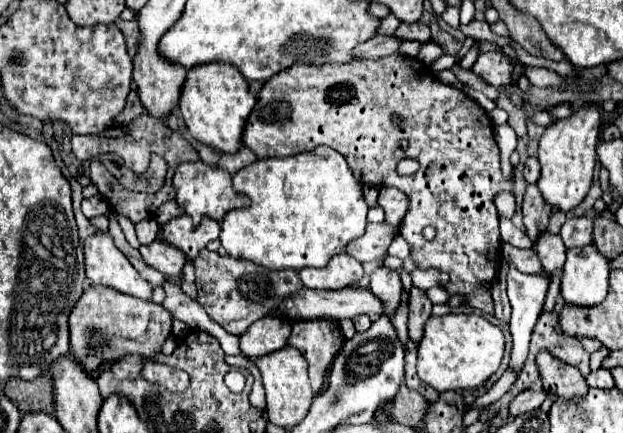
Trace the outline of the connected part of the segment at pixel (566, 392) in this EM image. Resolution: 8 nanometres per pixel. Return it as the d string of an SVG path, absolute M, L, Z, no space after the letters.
M540 351L536 363L540 369L542 385L548 393L562 395L562 397L586 395L588 385L576 367L566 365L560 359L554 359L554 355L550 355L548 351Z

